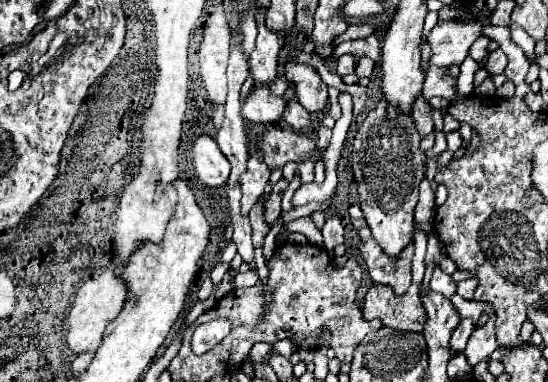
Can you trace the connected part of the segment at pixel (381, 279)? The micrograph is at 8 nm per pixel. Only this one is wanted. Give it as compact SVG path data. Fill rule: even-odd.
M373 238L363 240L359 246L365 262L367 262L367 270L373 278L375 284L387 284L391 286L397 294L405 294L409 284L411 284L411 260L413 260L413 244L409 244L403 254L399 256L399 260L389 258L387 254L383 254L383 250L377 246L377 242Z

